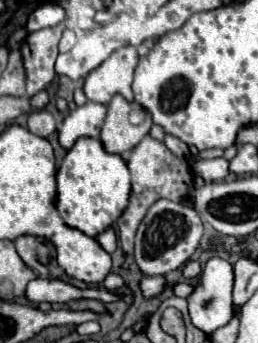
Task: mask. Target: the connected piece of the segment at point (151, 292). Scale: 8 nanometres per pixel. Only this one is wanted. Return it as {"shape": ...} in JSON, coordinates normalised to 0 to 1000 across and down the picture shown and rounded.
{"shape":[[[558,808],[543,825],[550,825],[550,854],[566,872],[605,866],[636,843],[636,808]]]}

